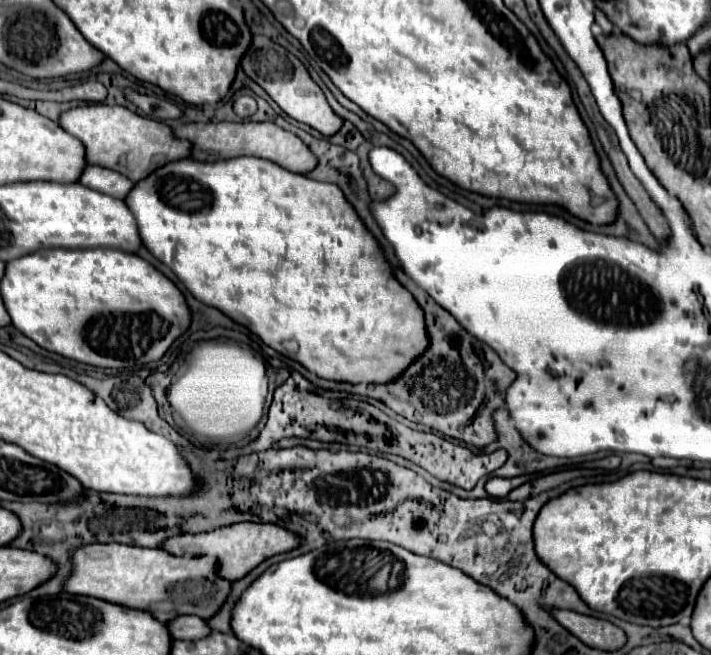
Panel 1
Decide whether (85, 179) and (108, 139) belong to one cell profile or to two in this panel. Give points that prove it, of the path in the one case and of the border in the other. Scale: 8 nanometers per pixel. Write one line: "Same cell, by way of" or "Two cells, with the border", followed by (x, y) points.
Two cells, with the border (86, 163), (94, 163), (94, 165), (97, 166), (107, 167), (111, 170), (116, 170), (125, 178), (131, 180), (133, 184)

